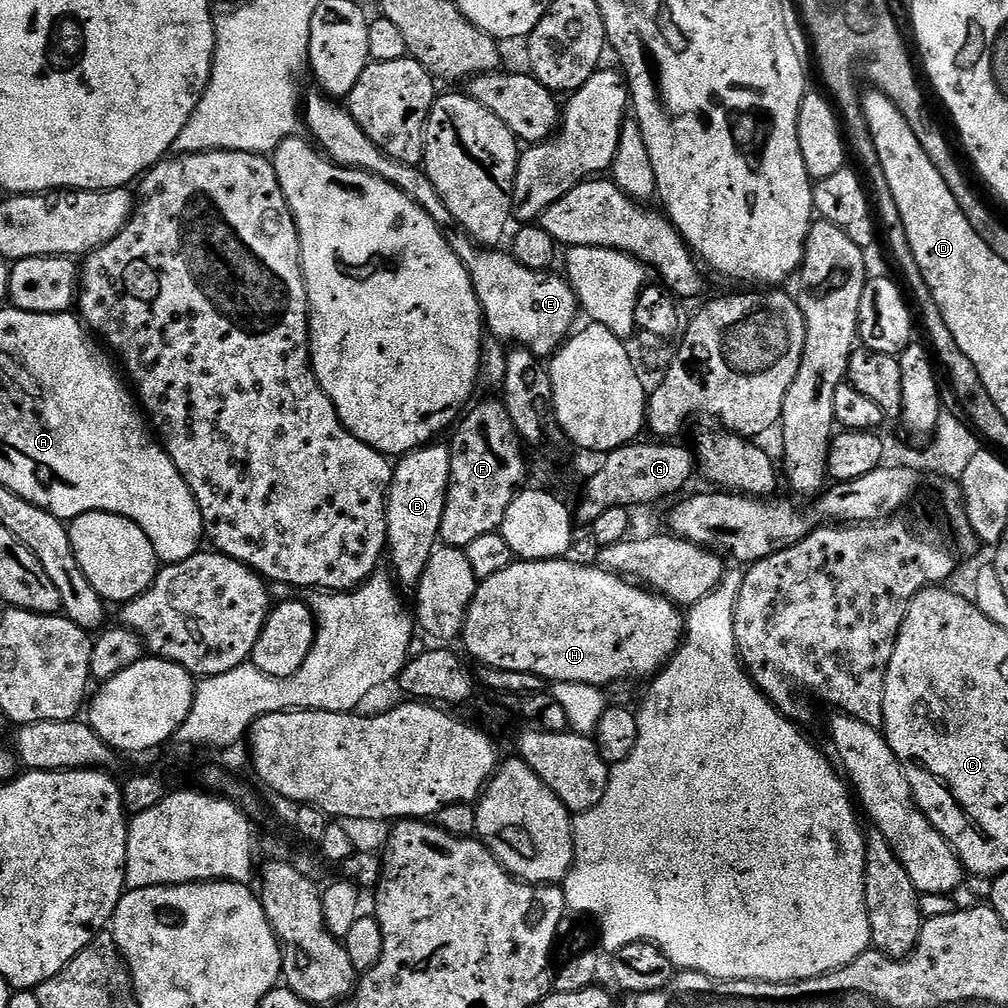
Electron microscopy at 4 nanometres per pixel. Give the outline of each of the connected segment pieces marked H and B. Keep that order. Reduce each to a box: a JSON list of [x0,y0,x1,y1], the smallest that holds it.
[[462,558,685,689],[387,442,451,591]]

